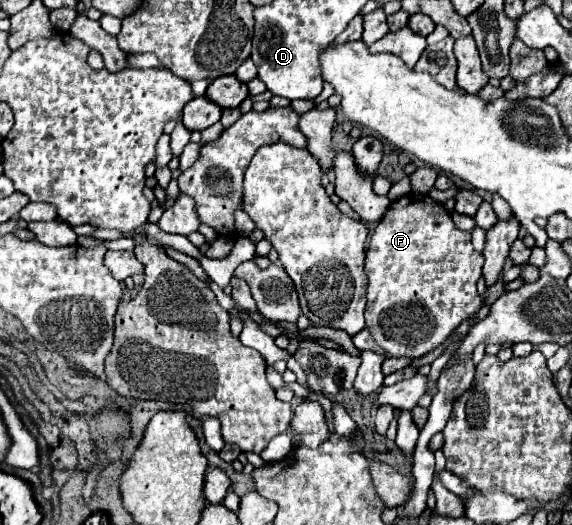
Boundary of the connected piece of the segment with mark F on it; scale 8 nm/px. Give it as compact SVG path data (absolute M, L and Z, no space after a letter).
M408 192L406 196L394 200L372 232L366 248L364 272L368 278L368 304L364 316L374 342L390 356L410 358L420 358L440 346L462 320L470 318L484 306L476 290L476 282L482 274L482 262L482 254L472 248L470 232L458 230L442 204L416 192Z

